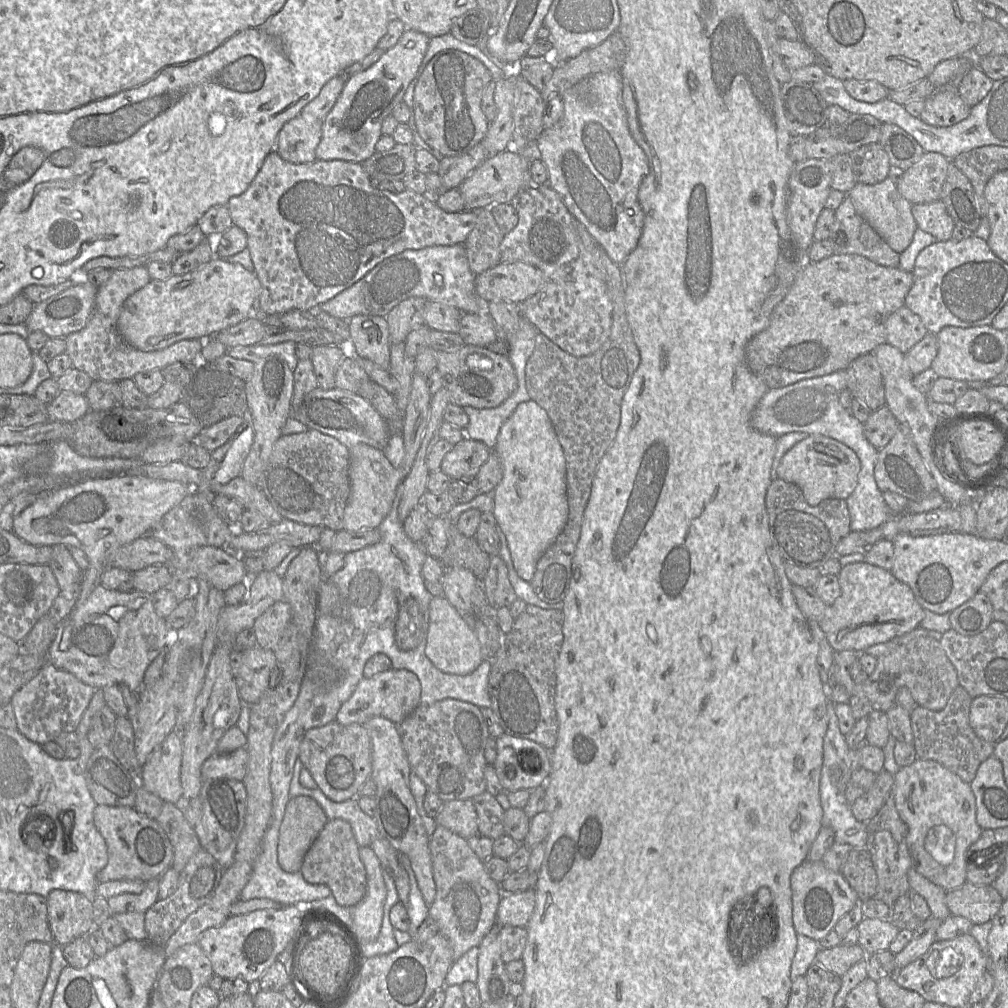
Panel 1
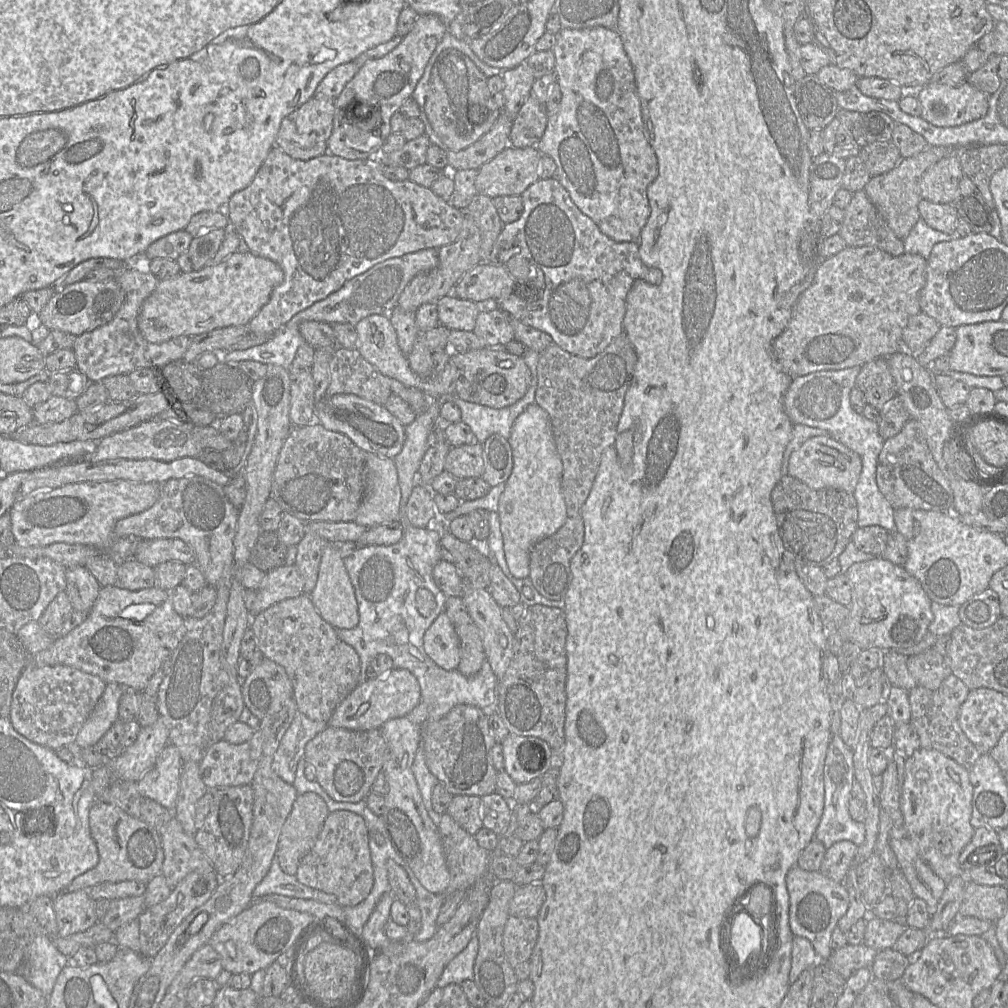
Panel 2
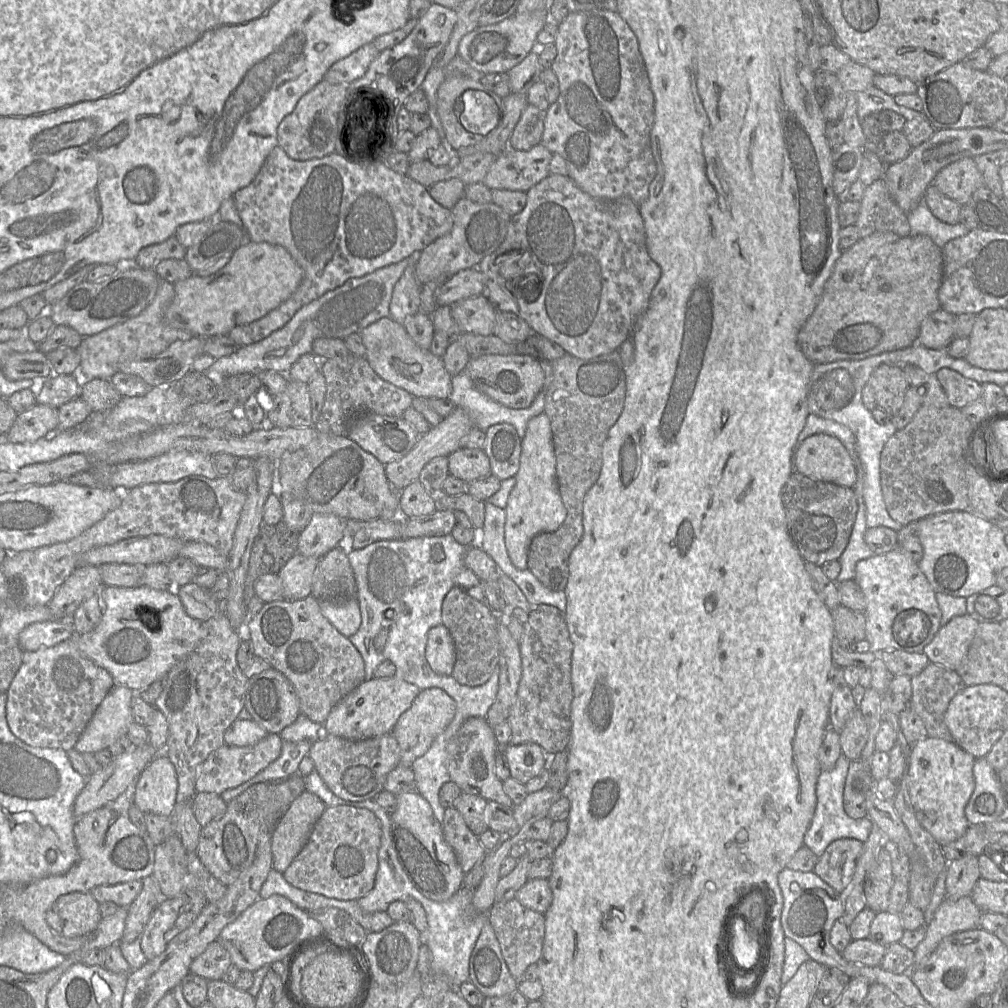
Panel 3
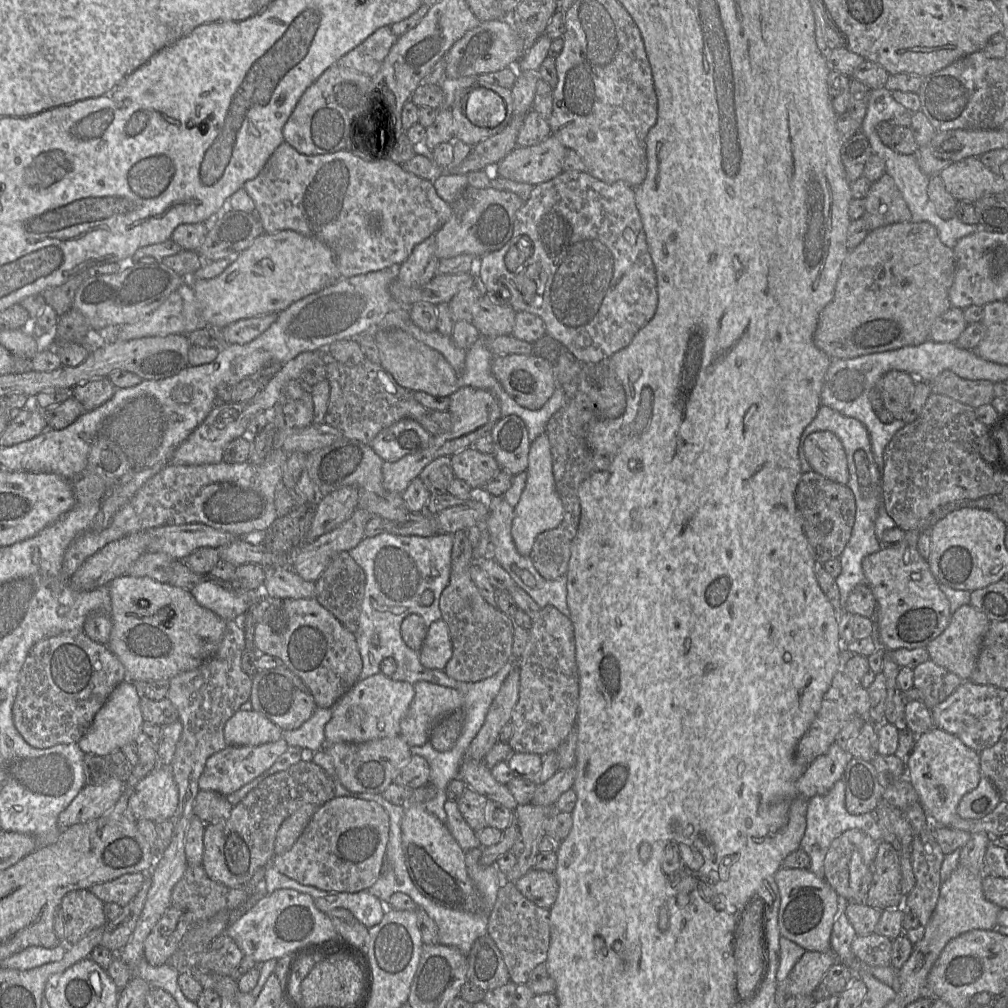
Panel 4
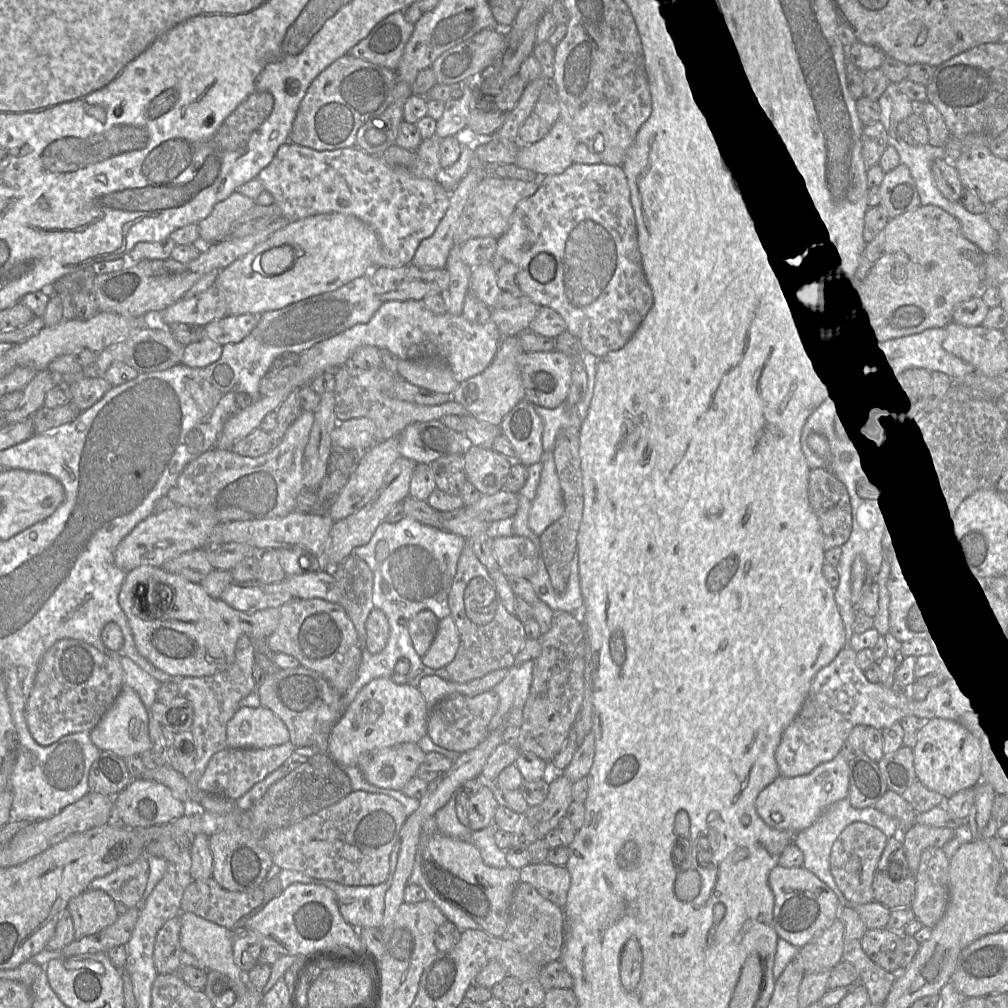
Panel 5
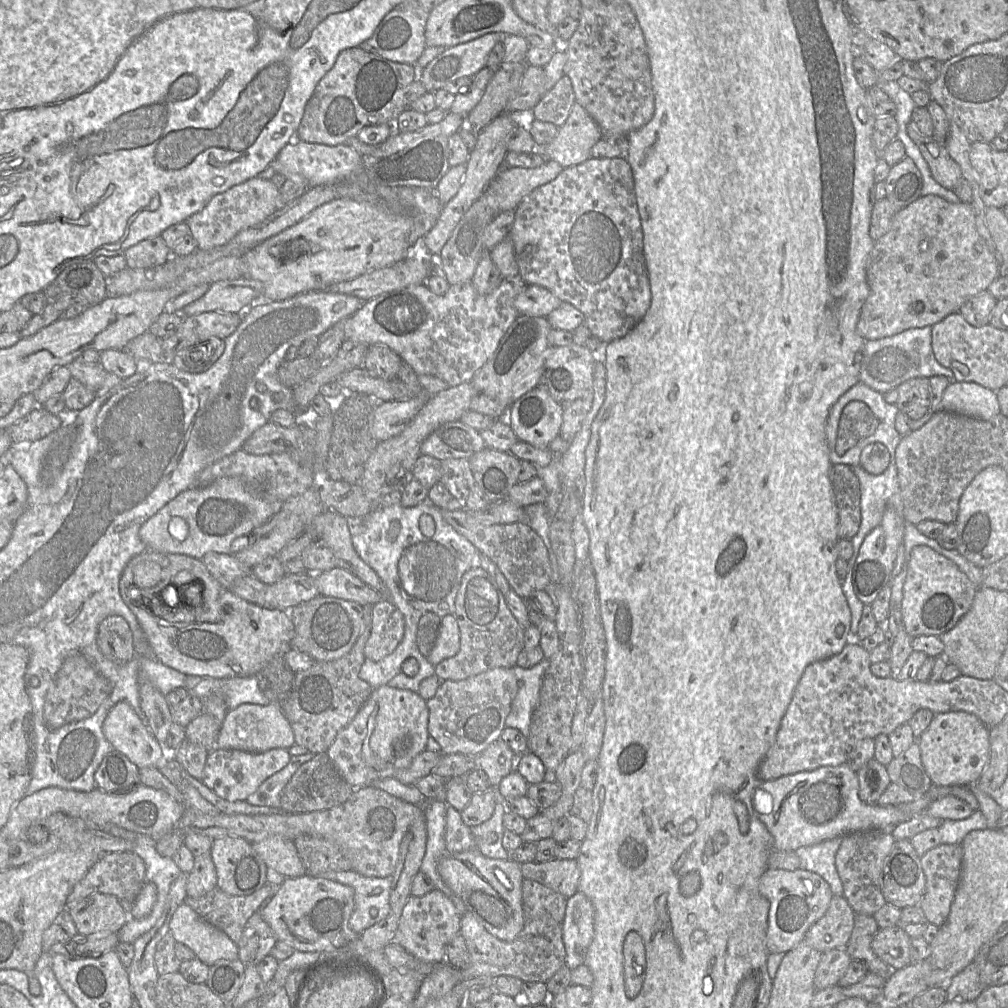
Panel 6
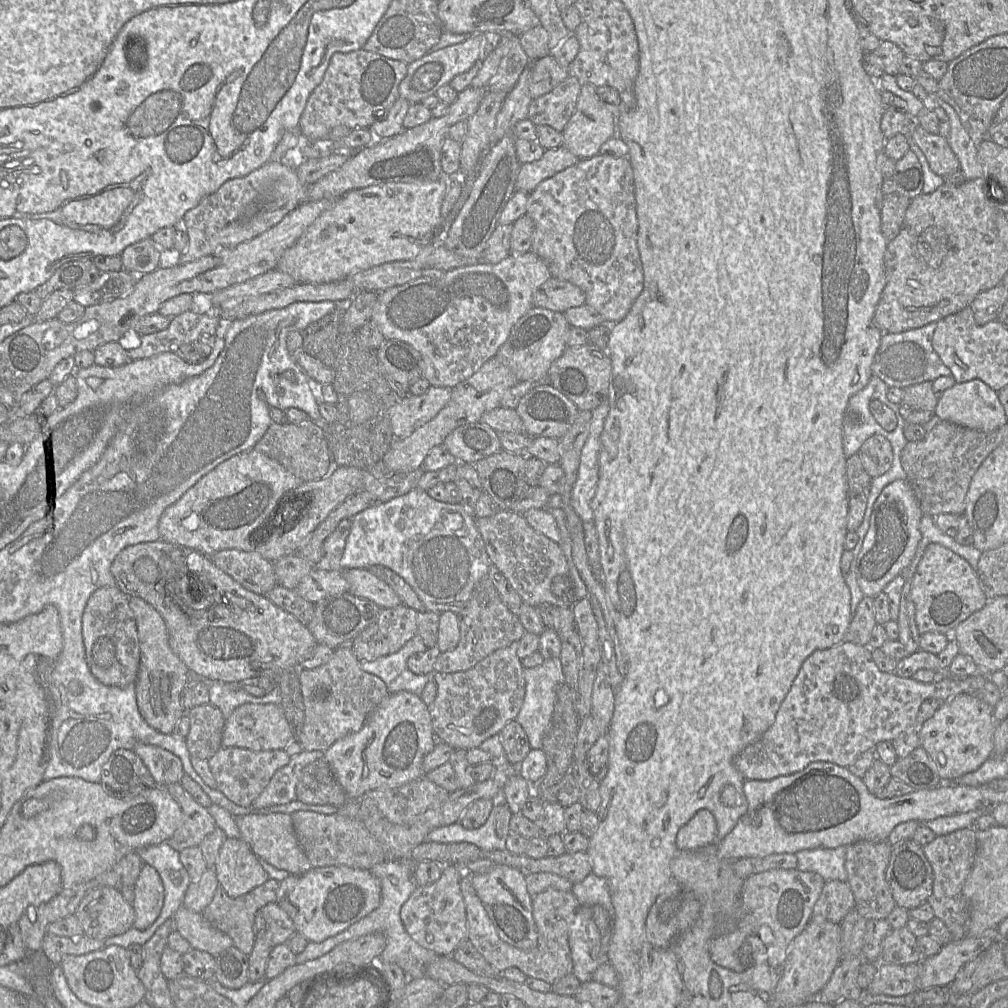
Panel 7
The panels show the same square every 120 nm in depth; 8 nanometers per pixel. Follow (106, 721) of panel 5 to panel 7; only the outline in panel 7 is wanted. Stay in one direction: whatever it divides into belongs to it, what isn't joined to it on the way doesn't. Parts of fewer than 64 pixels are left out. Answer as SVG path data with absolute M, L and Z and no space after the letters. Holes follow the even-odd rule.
M140 744L133 751L144 762L158 786L180 783L185 772L182 761L175 754L150 744Z

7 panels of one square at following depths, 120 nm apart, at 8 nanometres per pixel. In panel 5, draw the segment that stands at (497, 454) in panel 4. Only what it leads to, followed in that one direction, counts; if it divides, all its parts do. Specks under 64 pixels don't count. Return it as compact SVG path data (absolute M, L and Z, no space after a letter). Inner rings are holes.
M523 399L502 419L500 433L513 446L515 460L526 467L541 460L543 454L542 433L544 424L535 411L535 405Z

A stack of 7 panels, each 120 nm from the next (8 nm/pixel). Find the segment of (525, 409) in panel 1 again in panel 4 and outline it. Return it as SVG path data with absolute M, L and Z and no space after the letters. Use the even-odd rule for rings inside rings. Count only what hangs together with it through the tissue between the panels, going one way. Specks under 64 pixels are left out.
M546 431L530 444L526 472L526 485L519 502L514 507L514 518L511 526L511 535L516 550L522 556L530 556L537 536L542 532L558 527L564 518L564 508L554 481L552 454Z

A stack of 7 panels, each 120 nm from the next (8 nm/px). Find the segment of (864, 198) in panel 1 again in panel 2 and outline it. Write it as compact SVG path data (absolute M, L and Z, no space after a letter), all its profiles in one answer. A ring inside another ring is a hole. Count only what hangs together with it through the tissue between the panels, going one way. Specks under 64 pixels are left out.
M927 145L918 154L902 158L893 169L871 177L866 183L863 190L867 197L899 239L904 240L920 218L918 210L918 204L921 199L919 180L922 174L938 160L959 151L946 146Z

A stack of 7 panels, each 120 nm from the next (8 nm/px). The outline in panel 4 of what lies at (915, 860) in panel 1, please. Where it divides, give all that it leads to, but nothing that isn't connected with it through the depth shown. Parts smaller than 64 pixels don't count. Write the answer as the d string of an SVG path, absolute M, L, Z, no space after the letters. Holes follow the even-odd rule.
M935 726L916 737L906 765L906 777L918 793L919 803L934 826L949 827L957 817L960 817L957 814L957 807L961 798L978 786L981 776L980 753L967 747L954 735Z

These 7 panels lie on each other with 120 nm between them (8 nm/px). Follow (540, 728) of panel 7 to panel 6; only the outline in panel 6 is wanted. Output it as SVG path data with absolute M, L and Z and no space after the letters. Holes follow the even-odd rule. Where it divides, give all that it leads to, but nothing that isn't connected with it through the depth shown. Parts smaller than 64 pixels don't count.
M544 658L529 669L513 667L519 690L512 701L505 726L519 729L526 738L529 736L532 715L539 704L543 677L549 665L550 660Z

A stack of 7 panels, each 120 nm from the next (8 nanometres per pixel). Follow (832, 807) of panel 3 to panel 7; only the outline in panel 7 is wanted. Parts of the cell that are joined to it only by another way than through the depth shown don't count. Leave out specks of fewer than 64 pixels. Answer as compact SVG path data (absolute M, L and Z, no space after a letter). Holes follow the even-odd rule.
M847 846L800 850L795 853L797 869L816 872L825 881L847 881L846 852Z

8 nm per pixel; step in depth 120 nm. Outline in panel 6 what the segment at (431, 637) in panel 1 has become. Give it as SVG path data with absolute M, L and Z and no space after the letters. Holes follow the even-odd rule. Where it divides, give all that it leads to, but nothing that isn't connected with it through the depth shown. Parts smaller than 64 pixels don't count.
M446 615L441 618L436 641L427 660L436 666L441 661L455 656L460 649L460 630L456 618Z

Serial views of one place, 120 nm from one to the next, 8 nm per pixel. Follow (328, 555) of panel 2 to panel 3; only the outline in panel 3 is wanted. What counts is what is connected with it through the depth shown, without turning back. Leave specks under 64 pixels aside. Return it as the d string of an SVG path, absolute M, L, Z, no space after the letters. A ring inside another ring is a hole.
M356 597L346 600L321 600L322 615L344 636L355 634L361 625L361 612Z

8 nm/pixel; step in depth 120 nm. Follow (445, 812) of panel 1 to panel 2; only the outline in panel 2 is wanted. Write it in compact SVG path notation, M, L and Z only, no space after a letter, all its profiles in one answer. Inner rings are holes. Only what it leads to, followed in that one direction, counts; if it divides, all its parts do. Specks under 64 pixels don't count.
M454 796L446 813L472 835L475 835L483 827L482 800L480 796Z

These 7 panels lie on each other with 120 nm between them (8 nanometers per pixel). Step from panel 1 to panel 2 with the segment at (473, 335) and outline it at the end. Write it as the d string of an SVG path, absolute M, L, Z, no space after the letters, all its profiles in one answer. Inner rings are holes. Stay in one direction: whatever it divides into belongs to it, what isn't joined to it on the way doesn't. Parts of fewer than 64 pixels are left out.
M499 308L481 311L472 331L485 342L486 347L504 347L514 339L512 318L508 312Z

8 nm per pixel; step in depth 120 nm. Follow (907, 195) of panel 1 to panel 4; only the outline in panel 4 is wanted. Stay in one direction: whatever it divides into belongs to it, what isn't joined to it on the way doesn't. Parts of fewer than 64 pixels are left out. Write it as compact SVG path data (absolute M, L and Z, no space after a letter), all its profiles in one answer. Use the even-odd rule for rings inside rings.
M969 156L956 161L939 173L946 190L956 200L974 202L983 195L1004 193L1006 182L1001 174L992 172L978 156Z

